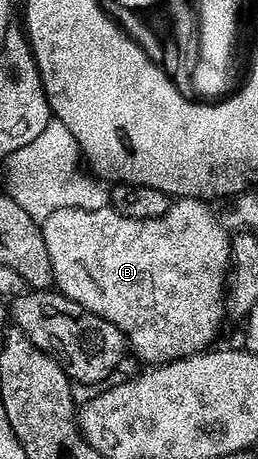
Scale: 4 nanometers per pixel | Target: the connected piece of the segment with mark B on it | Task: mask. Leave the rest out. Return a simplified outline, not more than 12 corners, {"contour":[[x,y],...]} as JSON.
{"contour":[[204,200],[61,209],[56,291],[149,366],[204,352],[231,236]]}

